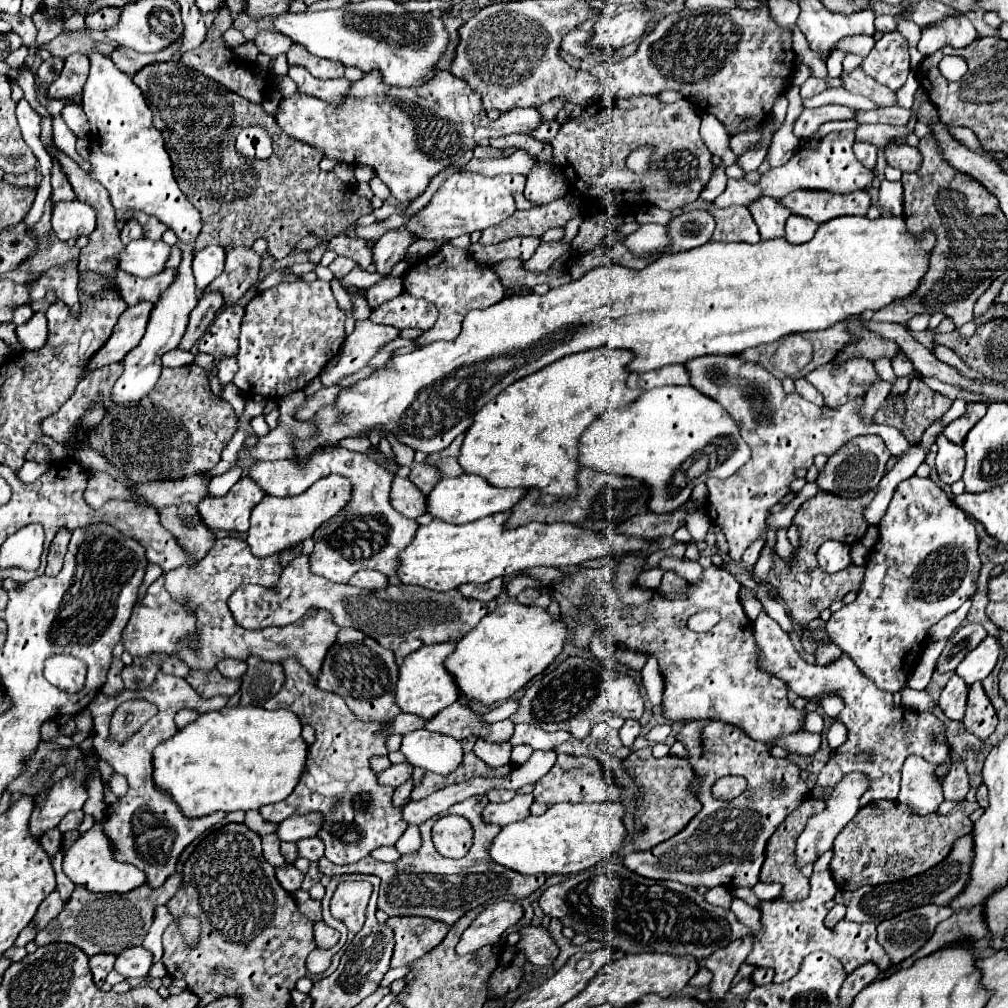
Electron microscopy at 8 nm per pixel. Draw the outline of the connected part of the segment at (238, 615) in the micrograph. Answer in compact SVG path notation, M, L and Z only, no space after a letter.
M303 551L283 567L279 583L275 587L243 585L229 597L229 609L235 615L235 621L245 629L295 623L309 607L331 611L337 625L363 631L365 635L379 641L385 649L391 649L397 657L407 657L423 645L461 639L471 629L475 629L481 617L487 615L485 603L467 599L457 589L437 593L423 587L389 585L383 591L367 591L353 585L331 583L325 577L311 573L309 555L305 555Z

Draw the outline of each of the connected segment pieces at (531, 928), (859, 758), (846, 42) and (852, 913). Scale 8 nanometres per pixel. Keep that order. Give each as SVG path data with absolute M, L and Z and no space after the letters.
M527 925L519 929L521 941L515 945L537 967L547 967L555 961L559 949L543 925Z
M763 607L759 617L753 621L753 633L757 643L757 661L763 671L783 679L787 687L801 697L813 697L821 691L829 691L829 693L837 691L839 697L843 697L845 701L845 709L837 715L837 721L845 723L845 727L849 729L847 741L837 749L837 755L821 769L817 783L813 787L813 791L815 789L823 791L821 795L823 801L831 797L835 785L847 773L853 771L867 773L867 777L871 777L871 789L867 789L867 793L863 793L863 797L859 799L861 807L865 807L869 801L875 799L895 801L899 793L901 765L909 755L927 757L927 761L935 765L945 763L945 759L951 755L947 727L937 715L933 715L931 711L915 711L895 705L893 693L877 689L875 683L871 683L865 675L861 675L861 671L847 653L843 653L837 661L823 667L803 661L795 651L789 633L785 633L781 625L775 619L771 619Z
M851 35L851 37L843 37L841 41L837 41L837 45L833 47L833 51L845 51L845 53L867 57L867 53L873 49L873 45L875 45L873 37Z
M967 833L955 841L949 857L945 857L933 869L921 875L915 875L911 879L897 881L897 883L885 883L877 887L867 885L867 887L861 887L857 891L847 891L847 893L839 891L837 901L847 907L847 915L845 915L847 921L871 921L875 925L879 925L885 919L891 919L893 915L899 915L903 911L909 911L913 907L921 907L927 903L947 905L951 897L957 897L957 893L967 887L967 881L971 875L971 857L973 857L973 841L971 841L971 833Z

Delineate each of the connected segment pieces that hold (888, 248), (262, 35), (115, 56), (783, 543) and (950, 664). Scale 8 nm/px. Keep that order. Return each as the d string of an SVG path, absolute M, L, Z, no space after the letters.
M845 215L819 225L815 237L803 245L791 245L785 237L759 241L755 245L709 241L691 251L663 253L641 271L621 265L601 265L581 279L549 289L547 295L529 293L505 297L493 307L467 313L457 339L437 341L409 355L399 355L387 369L343 389L337 401L321 409L313 419L319 433L295 445L297 457L305 459L319 447L335 447L337 441L369 433L375 425L393 431L401 443L415 451L427 455L439 453L449 447L459 433L465 433L473 425L475 413L513 381L565 355L603 345L635 351L629 369L645 373L671 363L687 363L703 355L737 355L791 333L827 329L851 315L859 315L867 309L877 311L915 291L919 277L927 271L927 257L933 245L935 237L931 233L921 241L909 237L903 217L879 217L871 221L867 217Z
M263 29L259 31L259 35L255 37L255 43L257 43L257 49L265 55L269 55L271 59L279 57L279 55L285 55L287 49L291 49L293 41L283 35L283 33L277 33L273 29Z
M183 33L179 37L179 41L175 41L175 45L167 45L167 49L161 49L159 53L147 53L147 55L141 55L141 53L135 53L133 49L125 49L125 47L117 47L113 53L111 53L111 59L113 63L123 71L127 73L129 77L133 77L139 69L143 69L145 65L151 65L151 63L161 63L161 61L171 61L171 57L175 57L175 53L179 53L179 45L183 43Z
M780 528L777 531L776 552L785 561L793 560L793 546L787 537L787 528Z
M967 623L963 625L957 633L951 635L947 641L939 661L937 661L937 671L953 671L955 665L959 665L969 651L973 651L983 639L987 637L987 631L979 623Z

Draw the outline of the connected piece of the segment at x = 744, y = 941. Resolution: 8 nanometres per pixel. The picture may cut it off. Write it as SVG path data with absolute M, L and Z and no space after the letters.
M741 937L731 941L731 945L717 949L711 957L707 957L707 961L703 961L703 965L713 973L713 981L711 981L711 993L713 993L713 1003L721 1001L727 991L729 991L729 983L735 977L737 969L741 963L745 963L747 955L753 949L753 937Z

